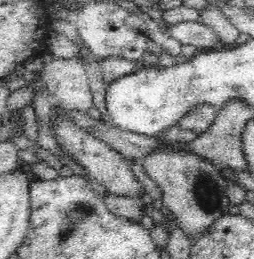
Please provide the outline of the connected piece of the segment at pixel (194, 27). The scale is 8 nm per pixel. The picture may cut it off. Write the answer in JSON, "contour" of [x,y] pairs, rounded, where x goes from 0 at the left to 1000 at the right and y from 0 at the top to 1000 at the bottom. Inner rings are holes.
{"contour":[[[776,77],[705,85],[661,104],[661,131],[720,174],[760,174],[783,189],[870,189],[870,158],[835,104]]]}

